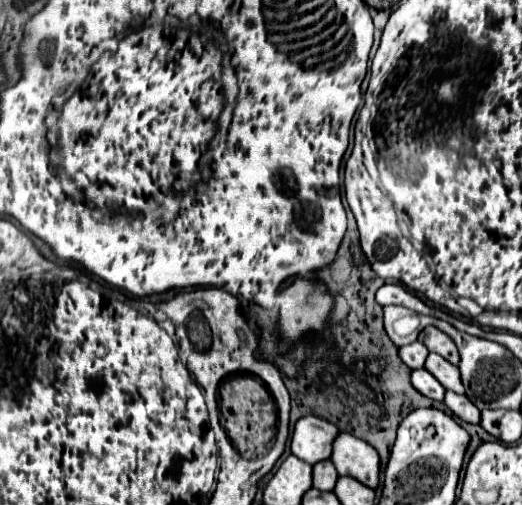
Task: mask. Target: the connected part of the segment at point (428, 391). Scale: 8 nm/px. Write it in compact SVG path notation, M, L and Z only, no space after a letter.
M416 369L412 371L412 385L426 397L430 399L436 399L436 401L442 401L444 399L444 393L446 389L440 385L440 381L436 381L436 377L426 371L426 369Z

